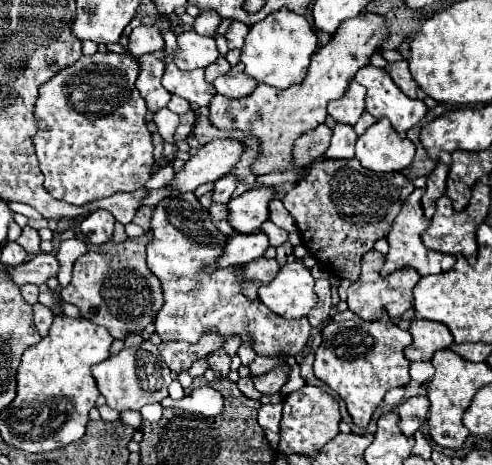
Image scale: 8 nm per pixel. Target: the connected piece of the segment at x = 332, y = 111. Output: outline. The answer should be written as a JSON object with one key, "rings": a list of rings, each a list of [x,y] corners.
{"rings":[[[355,81],[349,83],[347,93],[329,105],[329,115],[339,123],[355,125],[361,113],[365,111],[365,89]]]}

